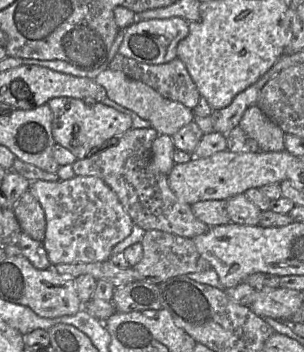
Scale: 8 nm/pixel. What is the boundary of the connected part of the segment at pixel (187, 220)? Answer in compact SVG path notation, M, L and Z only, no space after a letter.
M152 128L129 129L106 147L73 164L76 176L95 176L103 180L117 195L133 223L140 228L160 230L193 239L205 233L209 226L192 212L191 205L181 202L168 185L167 176L150 172L152 144L159 134Z

